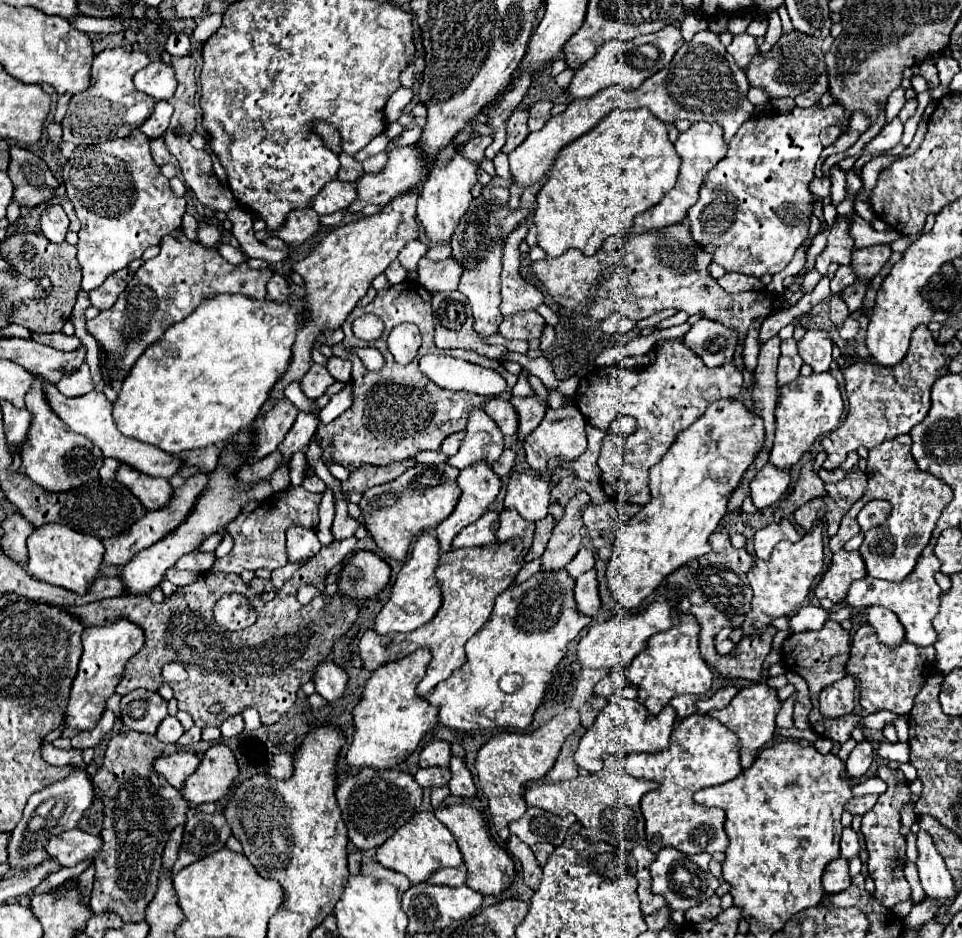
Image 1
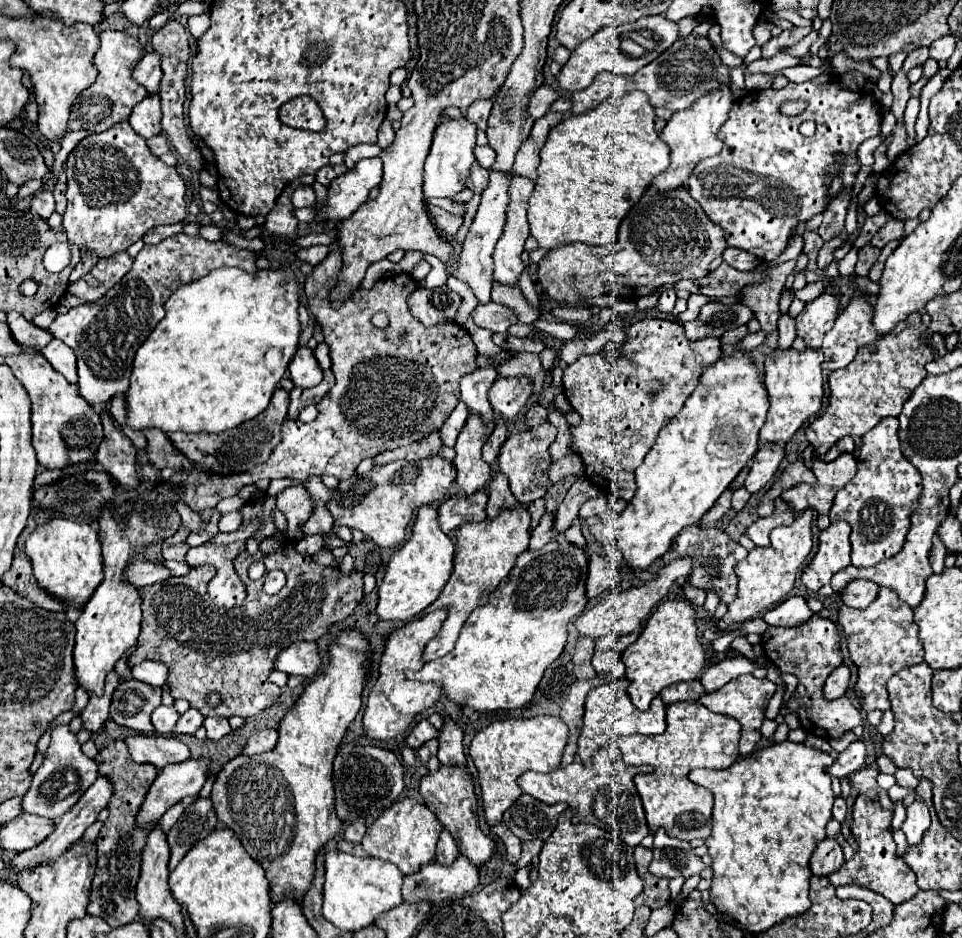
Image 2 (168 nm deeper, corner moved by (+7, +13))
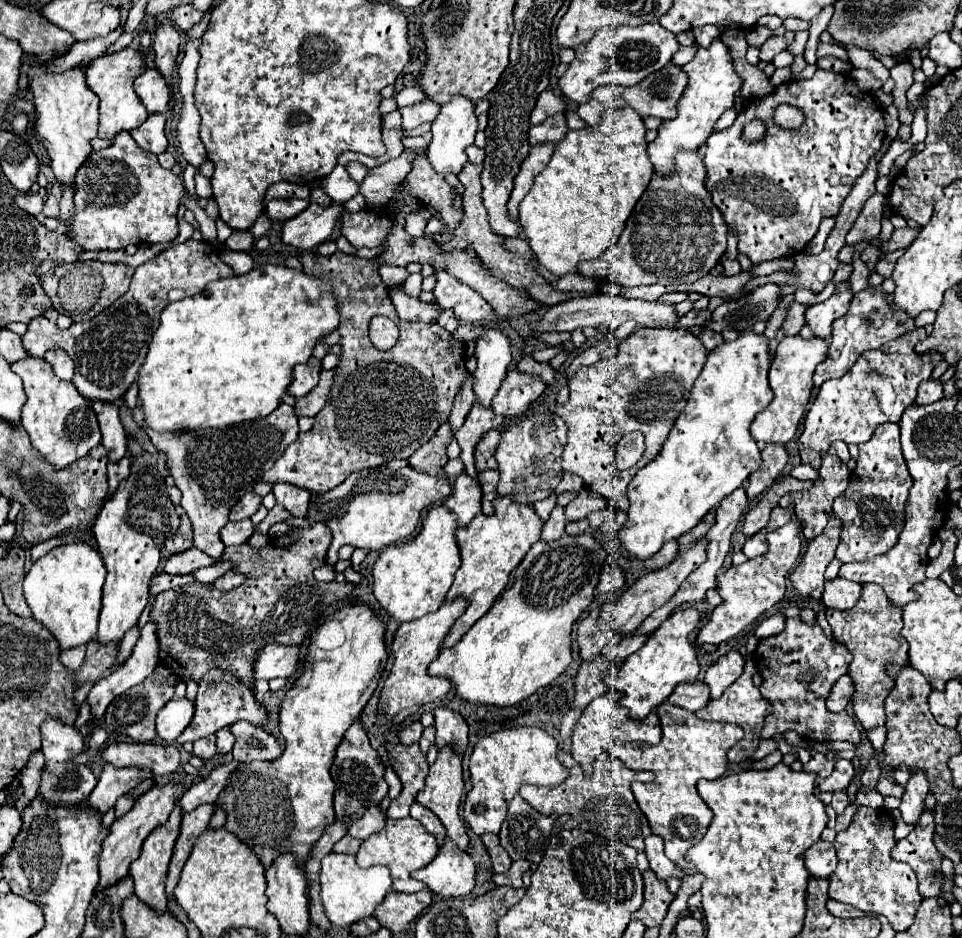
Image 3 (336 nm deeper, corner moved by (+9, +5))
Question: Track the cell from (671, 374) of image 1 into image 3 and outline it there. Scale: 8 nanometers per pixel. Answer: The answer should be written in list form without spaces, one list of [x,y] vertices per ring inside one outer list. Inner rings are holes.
[[[644,327],[634,331],[630,337],[620,341],[620,351],[616,357],[612,359],[602,359],[594,365],[588,367],[580,367],[568,381],[568,389],[570,389],[570,397],[564,405],[560,403],[550,403],[550,413],[556,413],[564,419],[564,423],[568,425],[568,445],[562,453],[562,469],[570,471],[578,477],[584,479],[586,487],[592,489],[594,493],[602,495],[612,507],[620,509],[620,511],[628,511],[628,495],[626,495],[626,487],[632,481],[632,477],[636,475],[638,469],[642,469],[646,463],[650,463],[662,449],[662,443],[666,441],[670,429],[674,427],[676,417],[680,415],[680,411],[684,409],[690,389],[696,381],[696,377],[702,371],[702,365],[706,361],[706,349],[702,345],[702,341],[692,335],[690,329],[668,329],[668,327]],[[620,369],[632,369],[634,373],[634,383],[628,387],[618,385],[616,381],[616,373]],[[630,431],[640,431],[646,437],[646,451],[642,455],[642,459],[626,469],[616,473],[612,467],[614,461],[614,453],[616,453],[616,443]]]

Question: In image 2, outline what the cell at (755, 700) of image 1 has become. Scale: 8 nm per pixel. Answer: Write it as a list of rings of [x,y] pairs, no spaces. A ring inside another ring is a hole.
[[[742,675],[734,681],[730,681],[728,685],[724,685],[722,689],[718,689],[716,693],[706,693],[700,697],[700,703],[704,707],[708,707],[714,713],[724,713],[730,715],[734,719],[740,721],[742,725],[742,737],[740,737],[740,755],[750,755],[756,747],[756,743],[760,741],[760,727],[764,721],[764,713],[766,713],[766,705],[768,699],[772,699],[772,695],[776,693],[776,683],[768,681],[768,679],[756,679],[754,675]]]

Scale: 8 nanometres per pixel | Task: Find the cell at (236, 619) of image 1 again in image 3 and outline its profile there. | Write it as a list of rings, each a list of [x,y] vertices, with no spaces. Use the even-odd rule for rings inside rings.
[[[190,547],[184,553],[170,555],[170,559],[164,565],[164,573],[168,573],[168,575],[188,575],[188,573],[192,573],[200,567],[208,567],[212,563],[214,561],[206,553],[200,553],[200,549]]]

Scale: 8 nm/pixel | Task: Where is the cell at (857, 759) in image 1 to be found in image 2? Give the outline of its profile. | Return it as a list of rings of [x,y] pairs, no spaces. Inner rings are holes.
[[[856,739],[854,743],[850,743],[850,745],[838,755],[838,759],[836,759],[834,765],[828,769],[828,773],[830,773],[832,777],[842,779],[842,777],[848,777],[850,773],[856,773],[858,769],[862,769],[862,767],[864,767],[864,761],[866,761],[866,745],[864,745],[860,739]]]

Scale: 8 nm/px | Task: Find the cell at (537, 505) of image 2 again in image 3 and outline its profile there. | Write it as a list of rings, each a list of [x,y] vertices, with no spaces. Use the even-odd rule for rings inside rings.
[[[552,493],[550,497],[534,503],[534,509],[536,509],[536,513],[542,517],[542,521],[546,521],[548,515],[550,515],[550,511],[554,509],[554,505],[556,505],[556,493]]]

